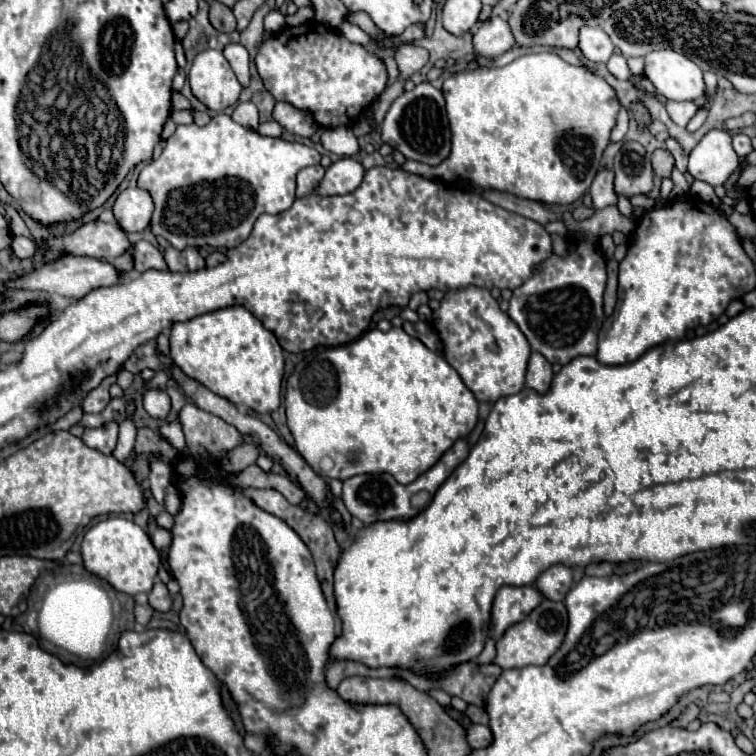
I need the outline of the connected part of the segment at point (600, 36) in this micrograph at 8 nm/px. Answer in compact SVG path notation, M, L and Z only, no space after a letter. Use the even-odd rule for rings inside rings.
M581 26L577 46L581 54L591 62L607 62L613 54L613 44L599 26Z

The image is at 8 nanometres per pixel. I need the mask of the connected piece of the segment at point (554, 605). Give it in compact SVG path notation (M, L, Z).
M543 600L523 622L517 622L505 630L505 634L495 642L497 656L493 658L493 664L499 668L525 668L525 666L543 666L551 654L559 648L559 642L563 642L563 634L567 632L567 610L563 602L551 602Z

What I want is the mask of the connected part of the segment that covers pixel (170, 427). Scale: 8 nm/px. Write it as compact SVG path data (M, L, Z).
M171 420L171 422L167 424L167 430L165 430L163 434L165 434L165 438L169 440L169 444L171 444L173 448L177 448L177 450L183 450L183 432L181 432L181 426L179 426L179 422Z

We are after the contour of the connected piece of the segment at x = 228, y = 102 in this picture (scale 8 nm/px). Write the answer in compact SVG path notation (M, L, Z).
M211 48L199 52L193 58L189 84L193 96L213 112L223 112L227 106L233 106L241 92L241 84L235 78L223 52Z

